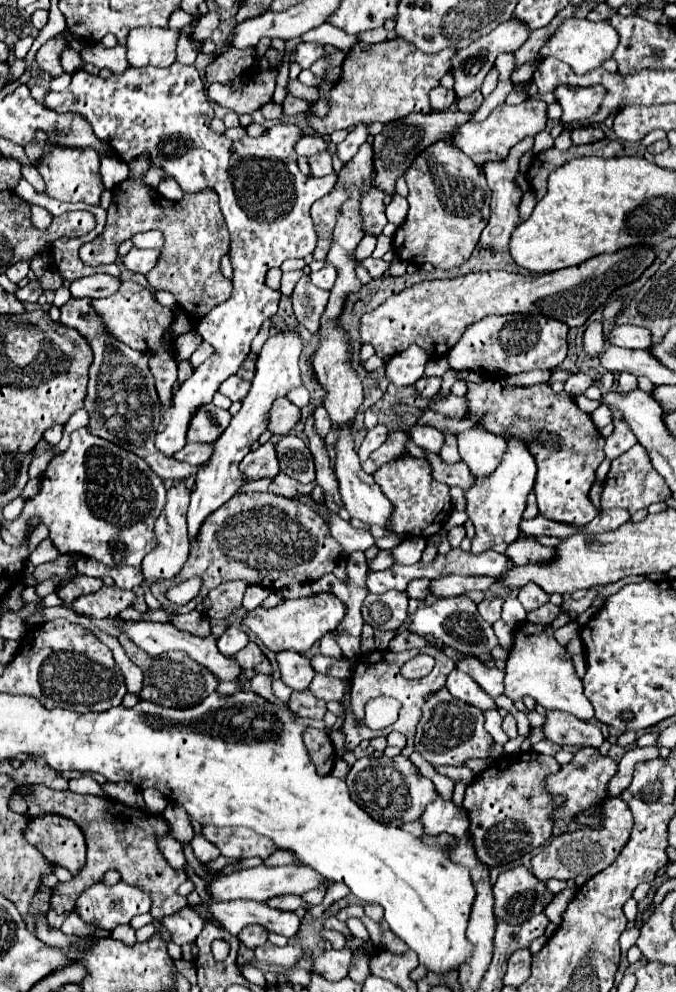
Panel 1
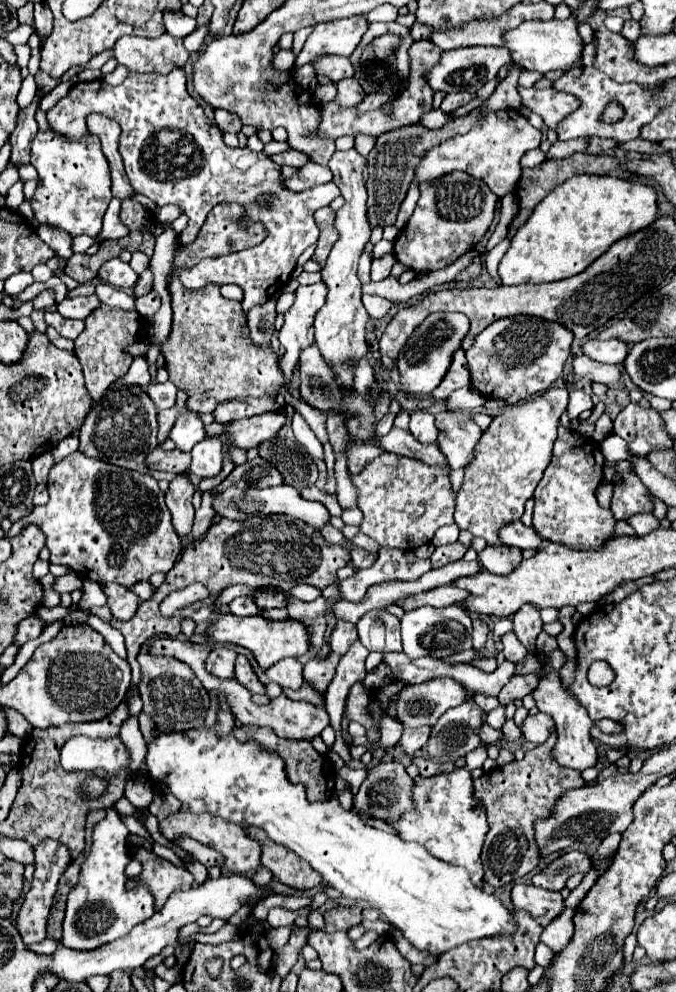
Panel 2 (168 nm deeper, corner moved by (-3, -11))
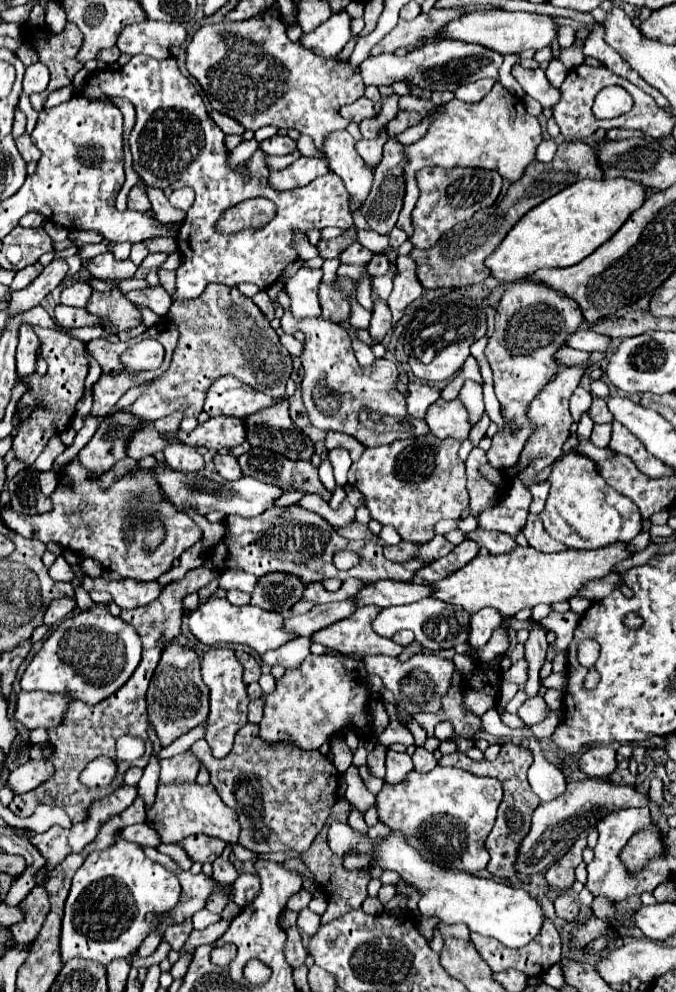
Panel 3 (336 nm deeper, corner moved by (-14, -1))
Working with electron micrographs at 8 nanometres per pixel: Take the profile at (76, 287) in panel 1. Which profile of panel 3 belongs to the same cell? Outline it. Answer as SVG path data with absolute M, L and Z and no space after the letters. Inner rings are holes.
M74 282L72 286L66 286L62 290L60 304L64 304L64 306L84 306L84 302L88 302L90 292L92 292L92 288L88 284Z

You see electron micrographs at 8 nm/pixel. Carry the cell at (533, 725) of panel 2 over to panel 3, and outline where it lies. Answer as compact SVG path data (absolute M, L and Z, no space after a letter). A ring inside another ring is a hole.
M534 696L534 698L528 698L528 700L520 706L518 716L522 718L522 722L524 722L526 726L534 726L534 724L538 724L540 720L544 720L544 718L548 716L548 712L550 712L550 710L548 710L544 698L542 698L542 696Z

